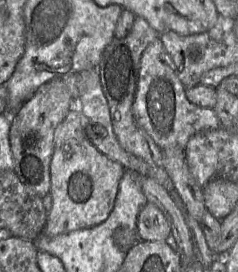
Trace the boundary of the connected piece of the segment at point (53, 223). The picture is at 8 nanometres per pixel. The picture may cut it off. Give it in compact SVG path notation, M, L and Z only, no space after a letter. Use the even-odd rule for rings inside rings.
M74 106L54 131L49 192L52 197L52 207L47 213L47 220L41 234L54 237L75 230L91 228L104 222L114 208L119 184L125 172L126 169L120 163L109 159L87 139L84 130L84 119L78 108ZM66 139L72 145L72 155L70 158L66 158L62 152L62 146Z

